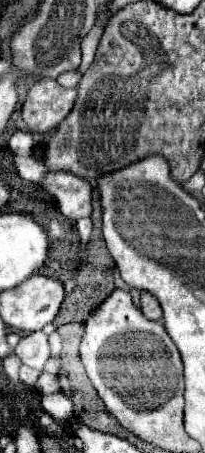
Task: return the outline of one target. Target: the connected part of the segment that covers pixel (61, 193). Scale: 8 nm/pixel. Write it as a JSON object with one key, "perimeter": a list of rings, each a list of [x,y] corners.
{"perimeter":[[[48,171],[42,179],[42,189],[52,195],[68,219],[90,217],[92,213],[92,187],[88,181],[78,179],[70,171]]]}

